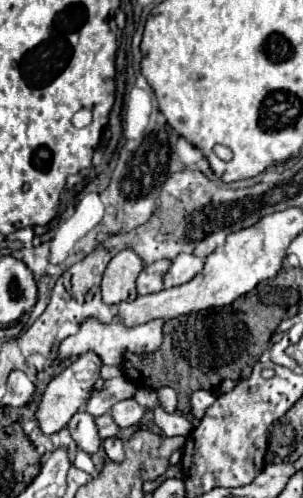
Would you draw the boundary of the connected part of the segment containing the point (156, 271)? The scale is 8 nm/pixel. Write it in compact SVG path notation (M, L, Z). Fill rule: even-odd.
M162 260L162 262L154 262L150 266L144 266L142 274L138 276L138 294L154 294L158 290L162 290L162 278L166 274L166 270L170 268L170 260Z

